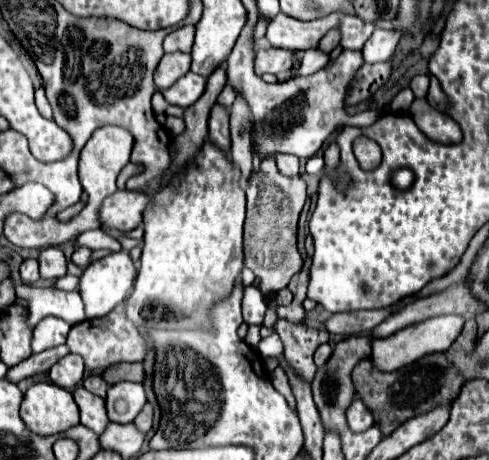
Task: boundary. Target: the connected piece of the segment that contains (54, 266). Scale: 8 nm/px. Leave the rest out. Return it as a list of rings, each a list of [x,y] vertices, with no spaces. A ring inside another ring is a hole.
[[[53,246],[39,252],[39,266],[41,266],[41,278],[61,278],[67,274],[67,260],[65,254]]]

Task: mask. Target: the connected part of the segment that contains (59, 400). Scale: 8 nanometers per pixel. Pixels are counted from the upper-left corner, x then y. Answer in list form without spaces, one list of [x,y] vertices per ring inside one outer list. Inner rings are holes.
[[[39,382],[25,392],[21,402],[21,418],[31,432],[49,436],[79,424],[79,408],[69,390]]]

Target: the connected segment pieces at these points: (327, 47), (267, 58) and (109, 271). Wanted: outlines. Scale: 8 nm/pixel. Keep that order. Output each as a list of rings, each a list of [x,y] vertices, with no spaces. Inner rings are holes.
[[[331,30],[319,44],[321,44],[319,50],[325,52],[325,54],[329,54],[329,52],[339,44],[339,30]]]
[[[259,48],[255,52],[255,74],[261,76],[265,72],[279,74],[291,70],[295,64],[295,54],[283,48]]]
[[[111,252],[109,256],[91,262],[79,280],[79,294],[85,304],[87,320],[107,316],[117,304],[127,300],[127,296],[131,294],[131,288],[133,288],[135,274],[137,274],[135,266],[133,266],[131,256],[127,252]]]

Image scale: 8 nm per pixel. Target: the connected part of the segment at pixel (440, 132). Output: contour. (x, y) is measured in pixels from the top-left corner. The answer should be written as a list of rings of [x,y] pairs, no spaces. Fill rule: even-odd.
[[[417,98],[411,104],[409,114],[411,114],[413,122],[417,124],[417,128],[423,130],[425,136],[431,138],[431,140],[435,140],[435,142],[457,144],[457,142],[463,140],[463,132],[461,132],[459,124],[451,116],[447,116],[447,114],[435,110],[435,108],[431,108],[427,104],[427,100],[419,100]]]

